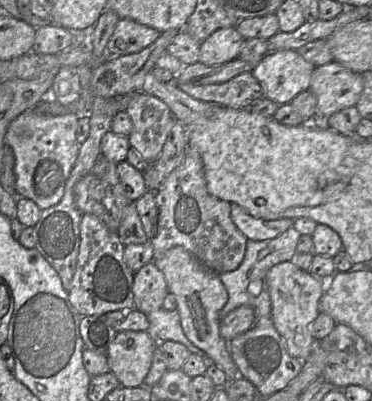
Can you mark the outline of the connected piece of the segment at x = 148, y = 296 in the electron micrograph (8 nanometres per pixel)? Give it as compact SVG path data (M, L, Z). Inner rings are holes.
M154 261L147 263L134 273L132 292L134 308L145 315L162 308L169 291L164 274Z

